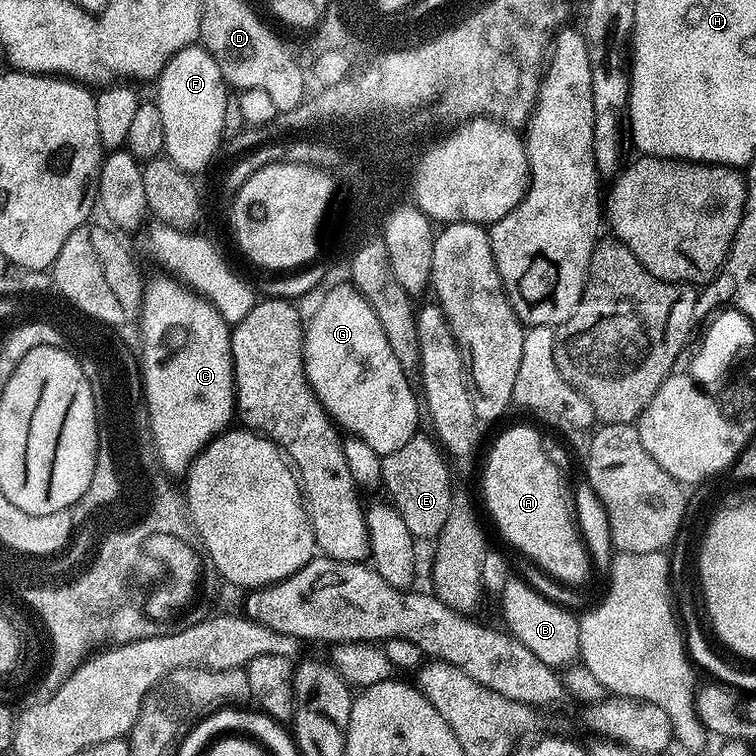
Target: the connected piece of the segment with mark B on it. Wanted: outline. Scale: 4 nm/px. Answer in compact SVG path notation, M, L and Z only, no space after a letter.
M513 578L504 584L504 620L507 631L526 650L530 650L557 670L567 669L580 660L580 622L575 611L548 600L527 582Z

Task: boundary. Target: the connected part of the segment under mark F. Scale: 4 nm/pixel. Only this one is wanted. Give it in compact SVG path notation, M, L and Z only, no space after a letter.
M202 46L183 48L164 63L158 77L154 103L162 110L162 126L166 126L164 152L169 160L189 174L200 172L220 151L223 119L230 93L224 75L214 58Z

